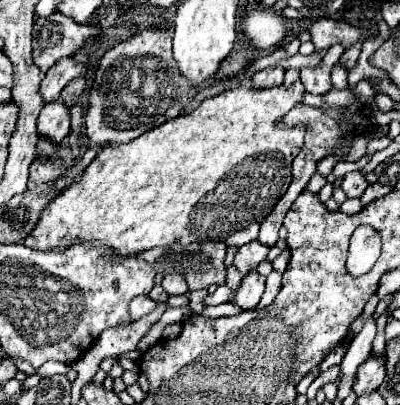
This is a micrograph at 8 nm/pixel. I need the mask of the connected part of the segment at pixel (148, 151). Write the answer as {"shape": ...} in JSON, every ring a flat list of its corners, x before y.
{"shape":[[299,79,287,89,271,87,253,91,247,87,231,87,221,95,205,99,191,113,179,115,139,135,131,143,107,143,83,171,81,179,63,189,43,209,39,223,23,243,31,249,63,251,73,243,99,241,113,251,111,255,103,255,103,259,121,263,153,247,225,241,251,223,261,223,287,191,291,183,291,163,303,147,305,135,303,125,279,129,275,123,301,101,303,91]]}

